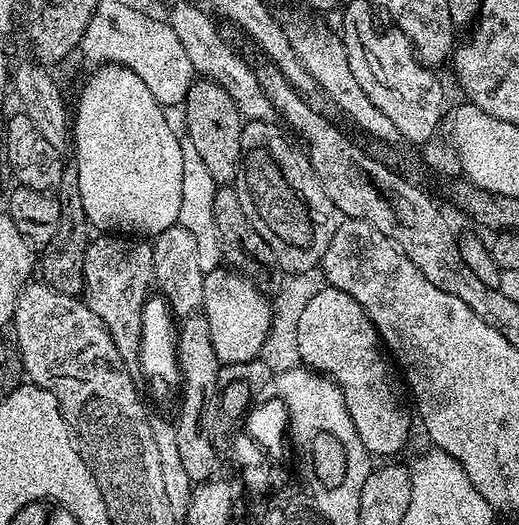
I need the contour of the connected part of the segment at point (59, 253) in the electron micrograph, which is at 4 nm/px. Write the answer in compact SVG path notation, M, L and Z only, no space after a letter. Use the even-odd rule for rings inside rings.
M75 163L65 164L60 186L54 190L54 196L60 203L58 228L50 238L50 243L46 243L39 250L38 273L44 276L41 277L43 284L54 287L54 291L80 297L84 291L84 256L90 240L90 226L86 211L82 207L82 195L78 191L78 167Z

